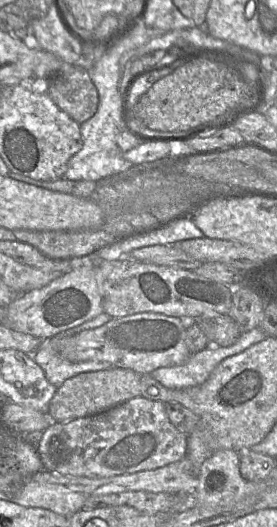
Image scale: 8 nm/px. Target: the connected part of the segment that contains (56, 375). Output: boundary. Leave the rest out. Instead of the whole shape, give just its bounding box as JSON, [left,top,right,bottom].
[32,338,114,388]

